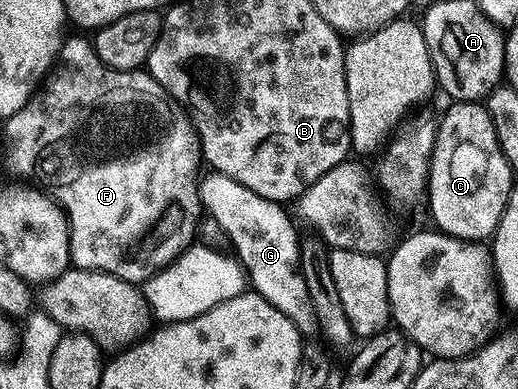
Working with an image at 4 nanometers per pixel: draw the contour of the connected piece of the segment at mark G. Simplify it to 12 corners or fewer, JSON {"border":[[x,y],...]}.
{"border":[[210,173],[200,198],[249,286],[315,330],[287,208]]}

